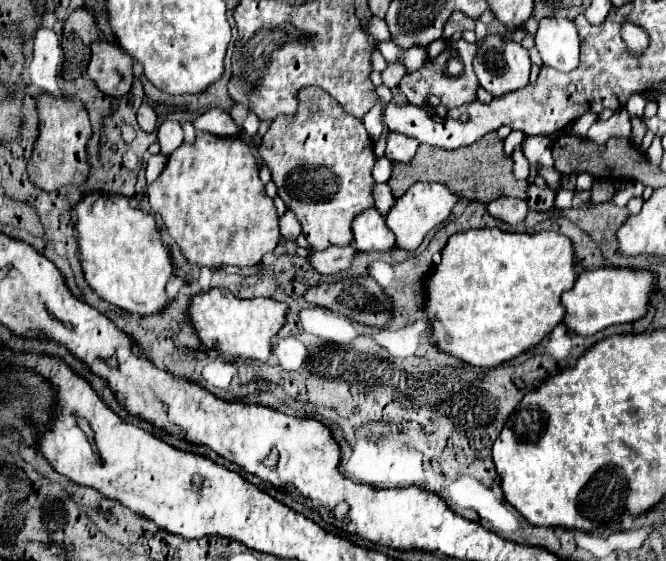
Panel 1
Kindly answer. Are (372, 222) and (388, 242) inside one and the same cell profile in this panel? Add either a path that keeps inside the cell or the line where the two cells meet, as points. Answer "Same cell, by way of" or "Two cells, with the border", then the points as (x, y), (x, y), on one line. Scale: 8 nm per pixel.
Same cell, by way of (380, 224)

